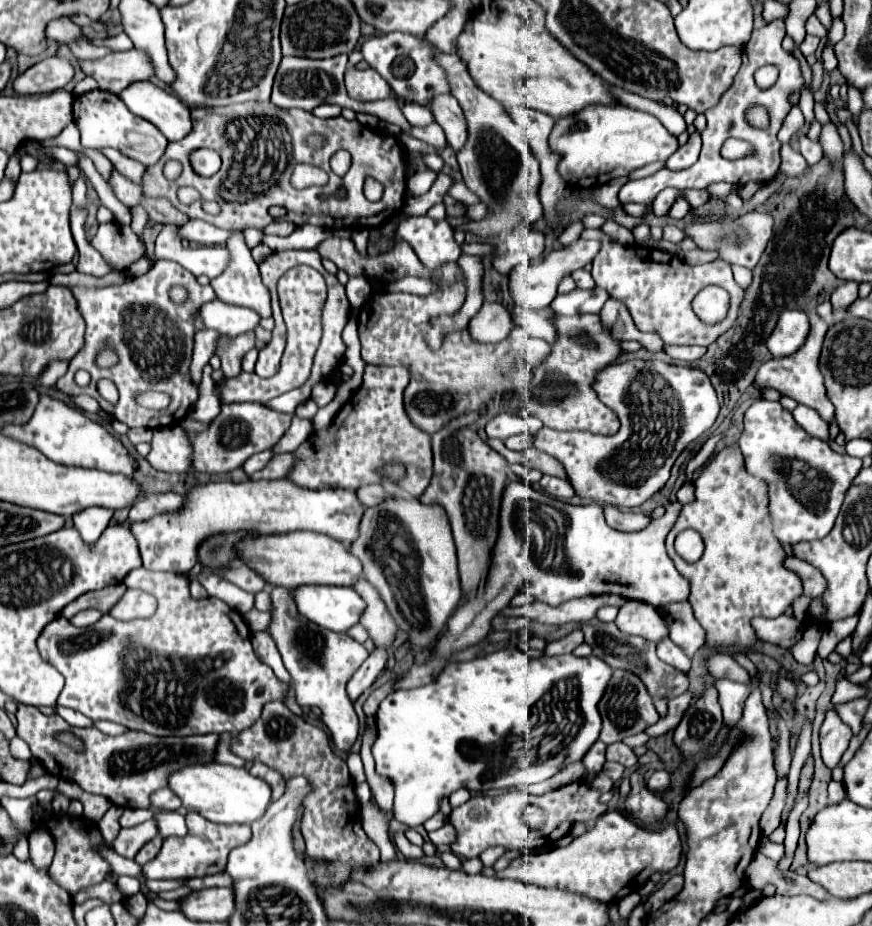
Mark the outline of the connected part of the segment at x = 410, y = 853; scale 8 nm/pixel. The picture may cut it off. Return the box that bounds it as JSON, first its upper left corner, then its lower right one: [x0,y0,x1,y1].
[395,833,425,859]

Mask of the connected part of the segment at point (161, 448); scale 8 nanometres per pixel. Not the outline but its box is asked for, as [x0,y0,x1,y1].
[147,425,191,473]

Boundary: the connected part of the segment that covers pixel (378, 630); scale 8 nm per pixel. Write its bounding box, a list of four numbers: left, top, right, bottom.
[353,577,397,647]

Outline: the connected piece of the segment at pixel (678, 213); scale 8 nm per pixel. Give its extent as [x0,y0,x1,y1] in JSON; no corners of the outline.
[671,197,691,219]

